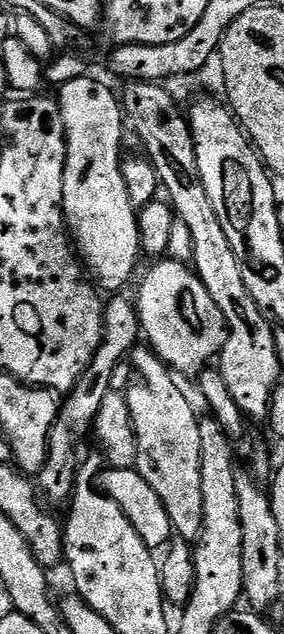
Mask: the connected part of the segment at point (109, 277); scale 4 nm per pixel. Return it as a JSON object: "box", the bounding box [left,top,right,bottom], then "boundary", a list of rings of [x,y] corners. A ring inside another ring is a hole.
{"box":[56,75,140,291],"boundary":[[[83,75],[72,79],[68,83],[57,86],[56,100],[60,107],[60,115],[64,119],[64,127],[66,128],[66,166],[64,167],[64,203],[62,209],[66,213],[66,224],[70,231],[73,244],[76,246],[76,252],[85,268],[88,270],[89,276],[103,290],[114,289],[110,291],[122,291],[126,284],[130,281],[130,276],[134,273],[134,264],[140,258],[140,242],[138,240],[138,215],[129,198],[128,191],[125,187],[124,175],[121,173],[122,159],[124,157],[124,150],[122,151],[122,121],[124,125],[124,109],[118,101],[114,98],[114,93],[102,81],[97,81],[91,75]]]}

